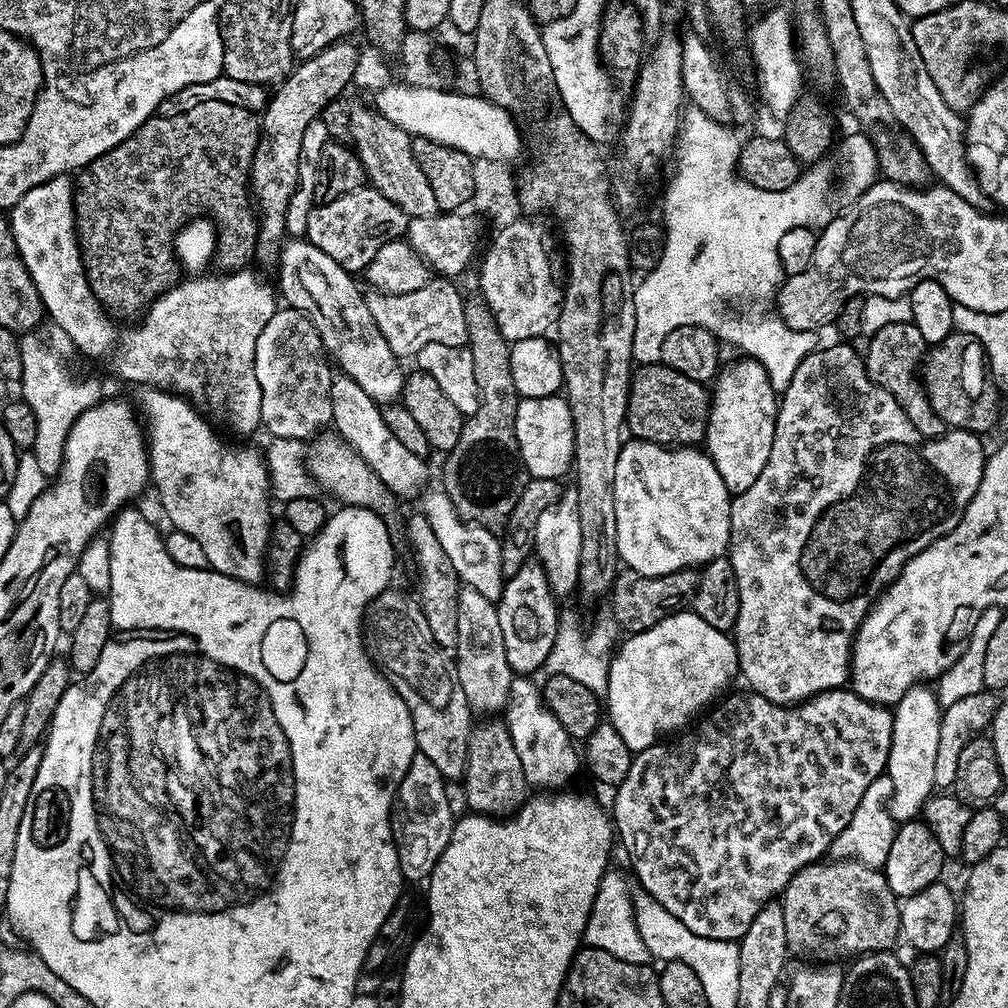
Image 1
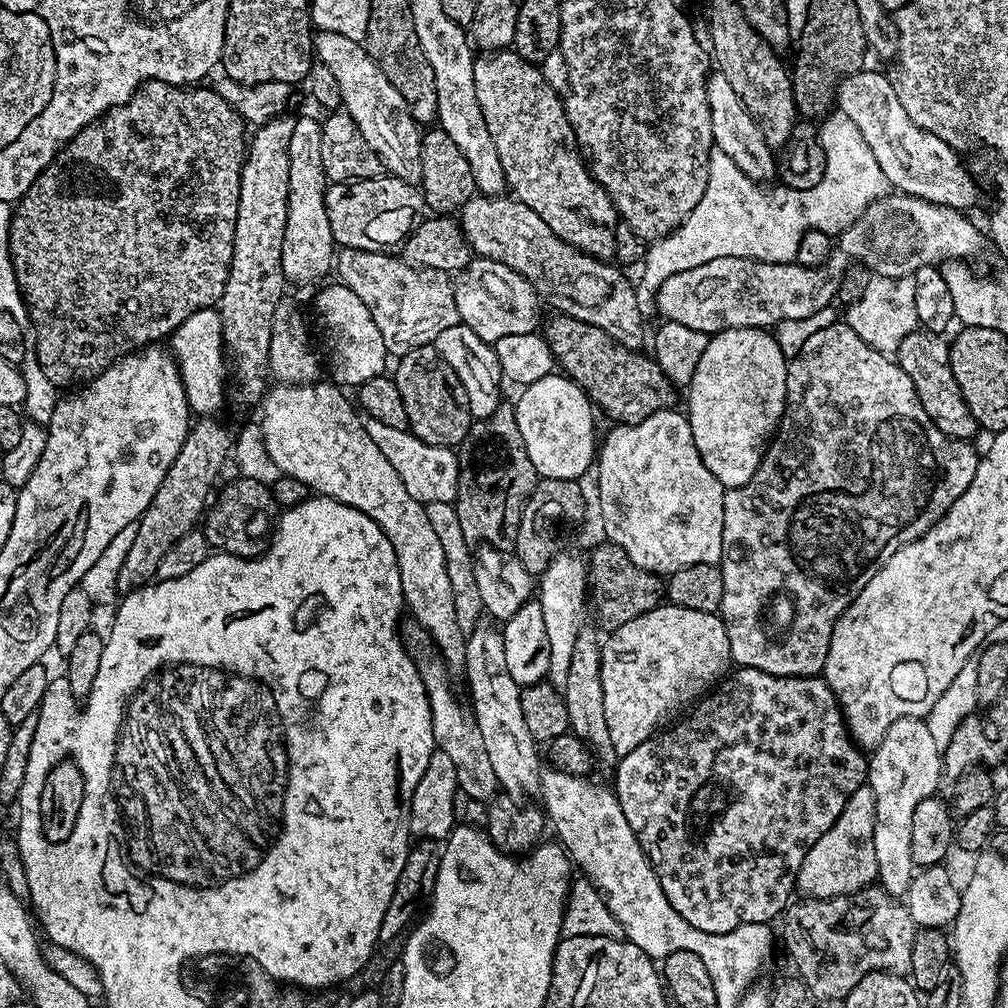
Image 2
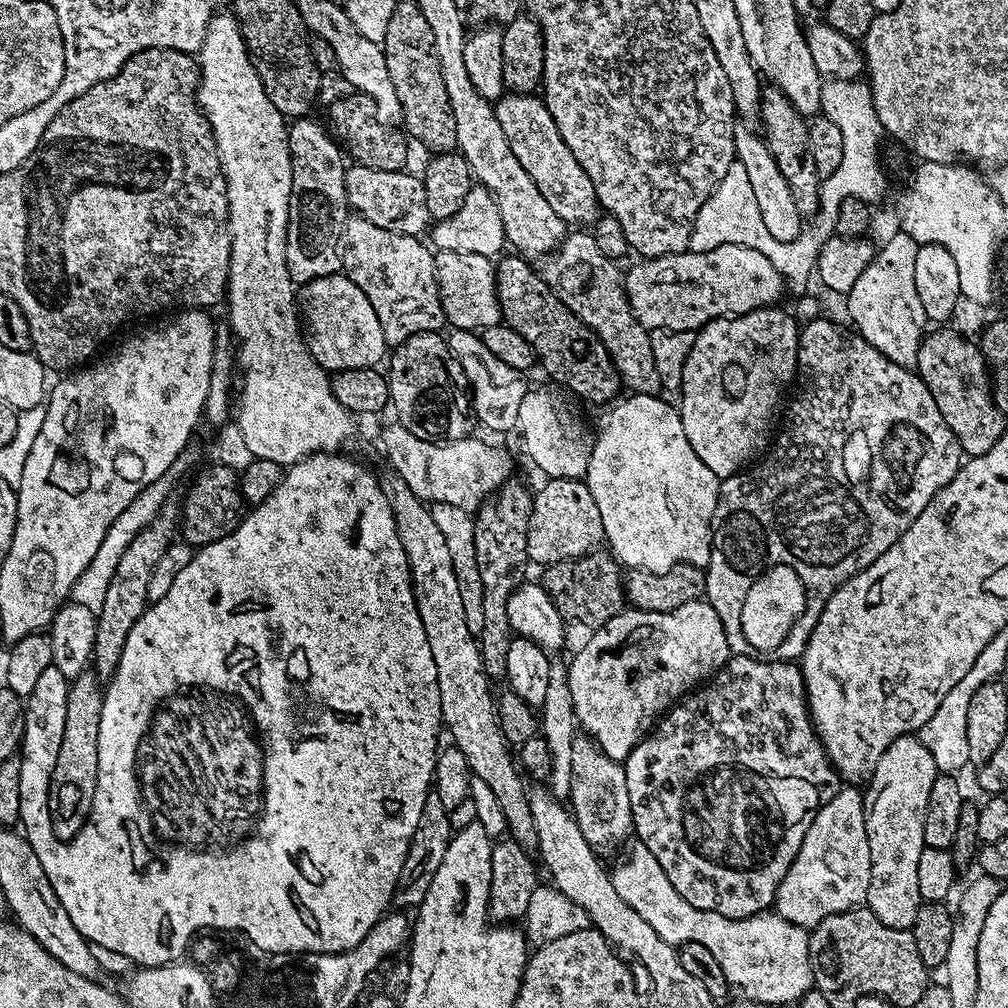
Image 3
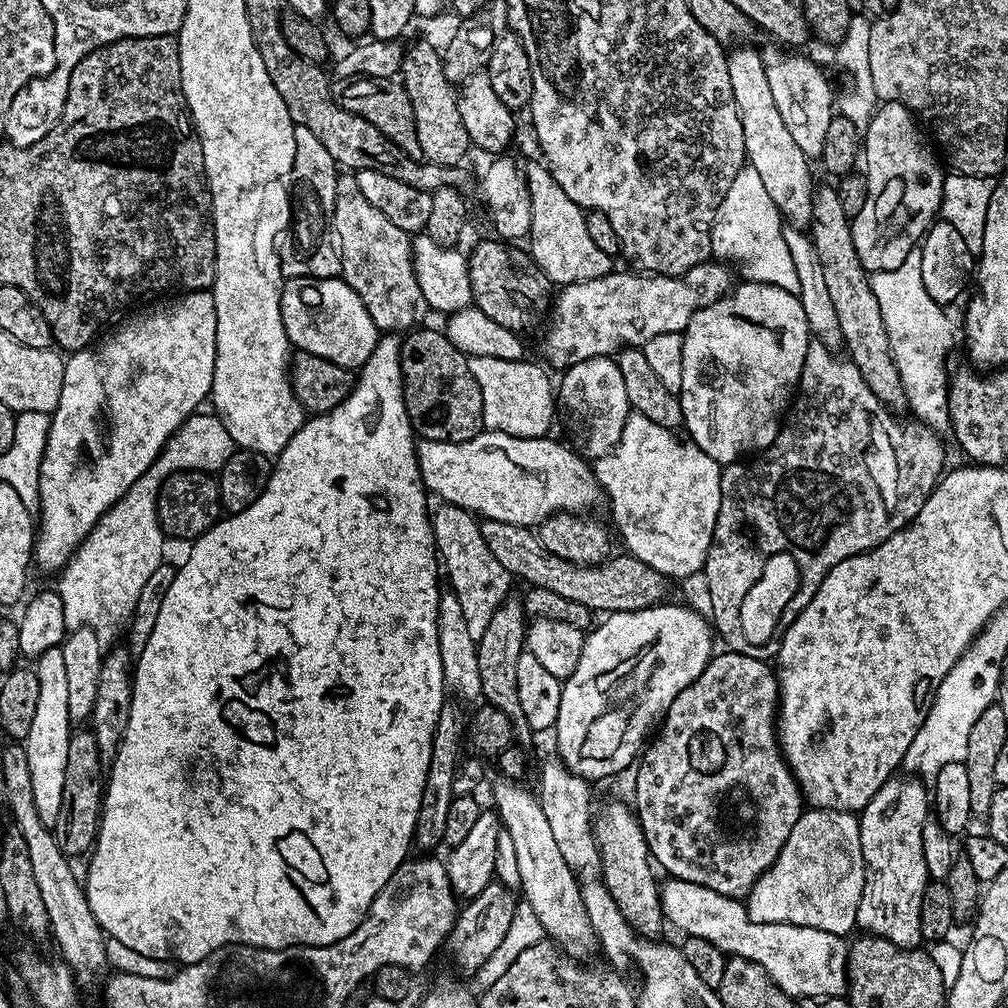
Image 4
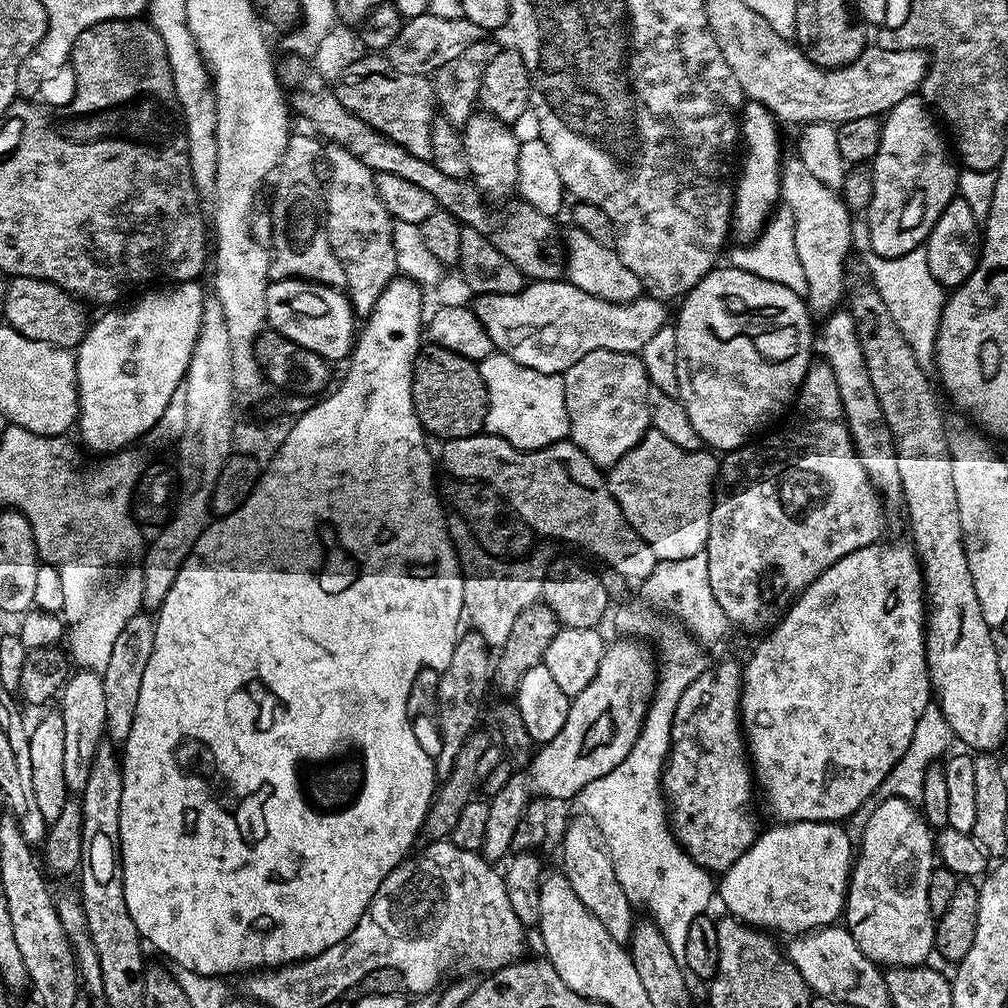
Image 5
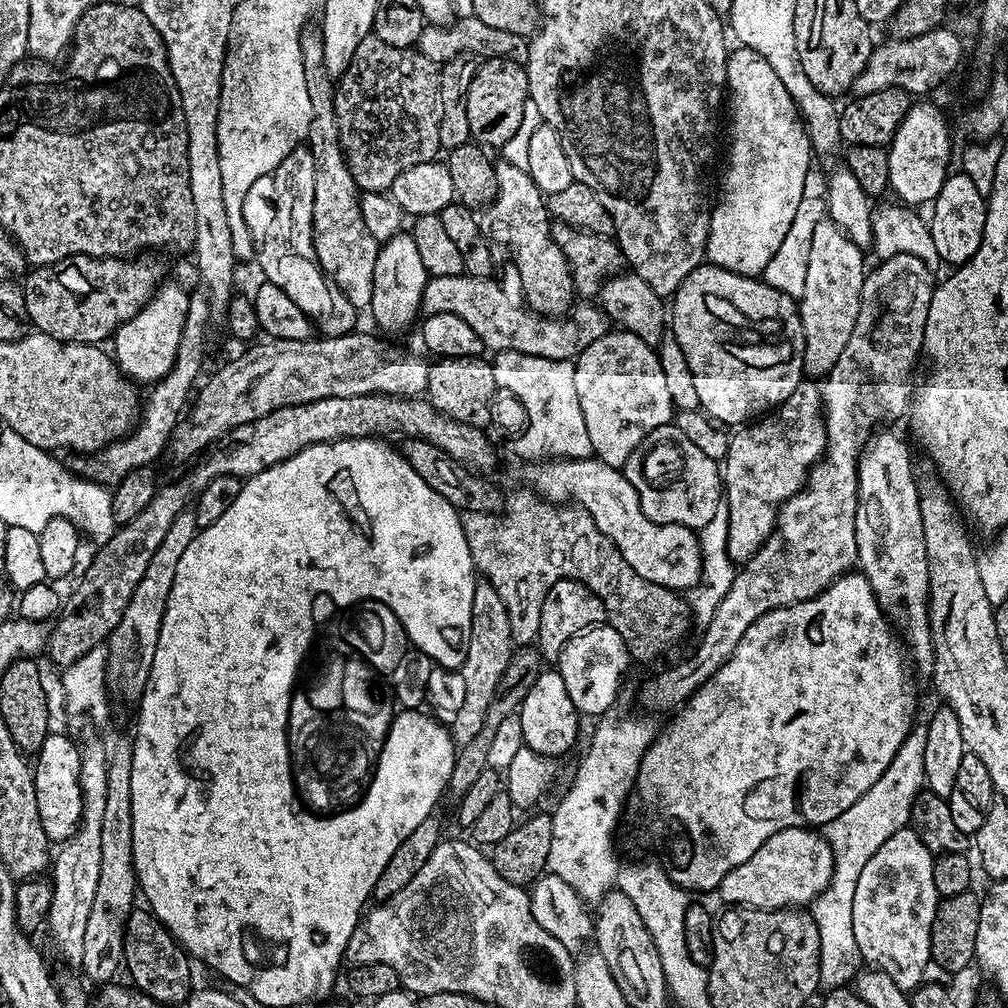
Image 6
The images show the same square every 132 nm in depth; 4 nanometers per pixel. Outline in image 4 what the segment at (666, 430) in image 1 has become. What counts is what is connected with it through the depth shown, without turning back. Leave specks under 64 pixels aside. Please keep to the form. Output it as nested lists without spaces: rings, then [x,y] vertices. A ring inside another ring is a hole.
[[[499,238],[480,240],[467,253],[472,287],[472,304],[513,332],[523,333],[523,328],[532,328],[540,319],[549,315],[554,300],[554,285],[527,251]]]

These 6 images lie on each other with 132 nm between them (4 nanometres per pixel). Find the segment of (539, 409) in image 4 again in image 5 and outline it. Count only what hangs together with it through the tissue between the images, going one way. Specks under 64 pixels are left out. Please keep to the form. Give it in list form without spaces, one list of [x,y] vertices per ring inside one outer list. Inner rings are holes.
[[[492,351],[485,360],[479,361],[482,382],[488,388],[488,413],[484,423],[484,432],[489,436],[501,436],[510,446],[523,452],[537,452],[540,448],[548,448],[569,439],[570,418],[566,410],[566,390],[564,377],[560,374],[546,374],[538,370],[530,370],[530,366],[522,366],[514,362],[504,352]]]

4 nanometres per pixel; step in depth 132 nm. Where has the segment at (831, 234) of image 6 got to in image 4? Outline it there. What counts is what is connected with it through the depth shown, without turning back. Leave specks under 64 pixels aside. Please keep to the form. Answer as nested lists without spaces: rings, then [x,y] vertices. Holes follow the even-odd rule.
[[[738,48],[727,55],[730,86],[742,122],[744,154],[749,167],[758,174],[762,186],[781,215],[795,227],[807,227],[812,220],[816,184],[812,182],[810,160],[795,145],[790,130],[783,124],[767,81],[763,55],[752,48]]]

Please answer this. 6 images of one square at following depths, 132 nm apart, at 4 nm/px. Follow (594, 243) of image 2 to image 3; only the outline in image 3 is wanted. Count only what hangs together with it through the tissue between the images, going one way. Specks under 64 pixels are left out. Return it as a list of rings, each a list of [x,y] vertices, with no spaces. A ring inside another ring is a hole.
[[[509,91],[495,101],[494,107],[498,126],[502,126],[502,134],[506,134],[506,142],[510,142],[510,150],[514,150],[514,158],[518,158],[518,162],[522,162],[522,170],[526,170],[526,174],[534,178],[534,186],[542,190],[542,198],[550,202],[554,214],[558,214],[558,218],[562,218],[568,226],[595,225],[602,209],[600,199],[594,190],[594,181],[590,178],[590,174],[586,174],[586,170],[582,170],[582,166],[578,166],[578,158],[574,158],[570,146],[562,142],[562,134],[558,134],[558,126],[550,110],[544,105],[543,99],[536,94]]]

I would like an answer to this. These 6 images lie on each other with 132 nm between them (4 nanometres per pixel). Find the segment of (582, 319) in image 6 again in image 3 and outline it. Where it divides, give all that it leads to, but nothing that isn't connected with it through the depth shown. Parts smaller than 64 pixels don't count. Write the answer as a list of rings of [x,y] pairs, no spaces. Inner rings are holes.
[[[723,244],[709,252],[679,252],[665,256],[653,256],[641,259],[640,264],[633,266],[624,276],[624,292],[632,307],[633,314],[646,329],[665,328],[666,330],[682,330],[696,332],[712,320],[722,316],[741,316],[753,312],[756,308],[767,308],[775,305],[776,300],[786,292],[786,281],[778,269],[766,258],[766,254],[758,254],[750,246],[741,244]]]

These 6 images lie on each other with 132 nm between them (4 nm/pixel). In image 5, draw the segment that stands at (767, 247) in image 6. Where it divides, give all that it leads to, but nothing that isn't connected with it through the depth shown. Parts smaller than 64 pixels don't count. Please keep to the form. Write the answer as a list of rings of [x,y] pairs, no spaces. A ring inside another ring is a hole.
[[[755,102],[745,103],[742,109],[742,148],[748,153],[744,156],[744,165],[740,168],[740,181],[734,184],[734,199],[732,201],[732,219],[730,221],[731,231],[737,236],[737,241],[751,242],[764,231],[774,209],[777,207],[780,195],[780,172],[782,155],[780,156],[780,132],[778,121],[767,108]]]

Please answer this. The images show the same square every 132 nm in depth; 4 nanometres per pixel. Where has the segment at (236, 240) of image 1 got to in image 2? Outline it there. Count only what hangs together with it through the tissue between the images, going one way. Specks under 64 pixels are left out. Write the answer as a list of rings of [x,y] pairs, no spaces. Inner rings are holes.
[[[148,80],[141,84],[140,89],[127,102],[111,108],[68,141],[15,205],[12,228],[8,231],[12,265],[20,292],[24,296],[24,305],[28,307],[31,331],[32,328],[36,331],[34,358],[40,363],[46,378],[50,378],[57,389],[64,390],[67,384],[83,385],[102,374],[121,356],[129,356],[131,352],[167,341],[176,327],[190,318],[190,314],[200,312],[203,308],[216,308],[220,303],[234,254],[234,222],[238,218],[240,171],[244,169],[246,155],[246,123],[219,96],[215,87],[200,87],[204,86],[177,86],[161,80]]]

